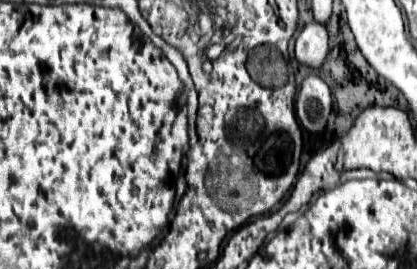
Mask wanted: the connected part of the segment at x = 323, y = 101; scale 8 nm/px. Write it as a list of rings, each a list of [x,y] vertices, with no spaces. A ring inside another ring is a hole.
[[[309,74],[303,80],[301,90],[297,92],[295,110],[301,126],[309,134],[319,136],[325,132],[329,116],[333,112],[333,100],[329,86],[317,74]]]

